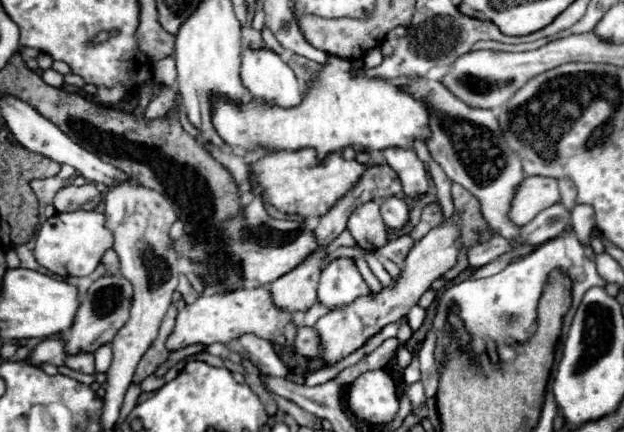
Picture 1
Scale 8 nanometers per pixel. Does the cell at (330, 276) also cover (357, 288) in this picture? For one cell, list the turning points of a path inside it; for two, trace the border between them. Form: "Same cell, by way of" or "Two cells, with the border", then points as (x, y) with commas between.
Same cell, by way of (330, 293)

